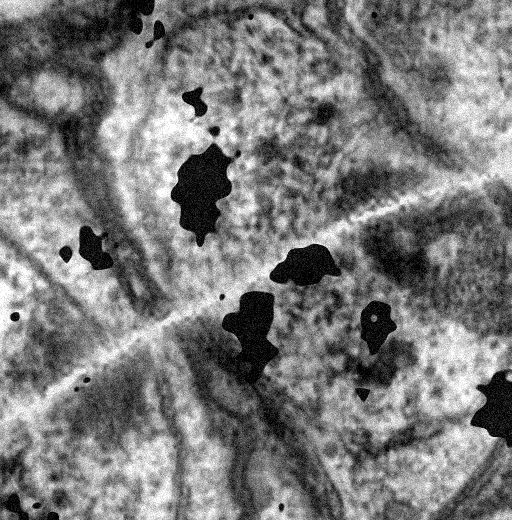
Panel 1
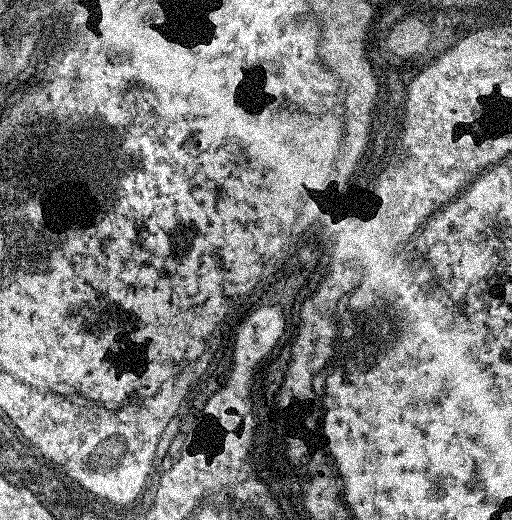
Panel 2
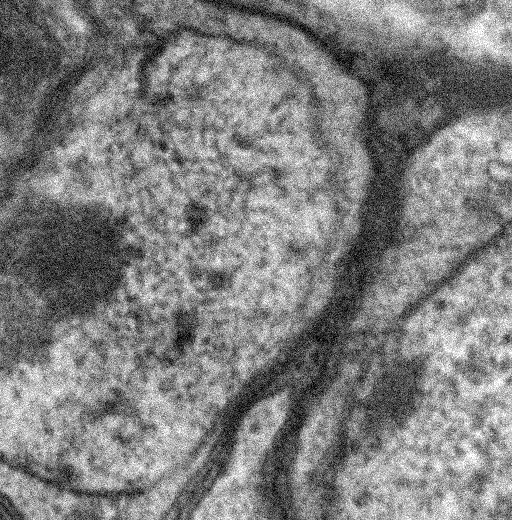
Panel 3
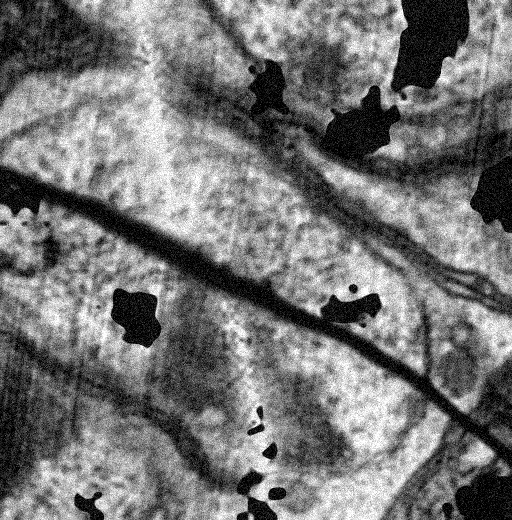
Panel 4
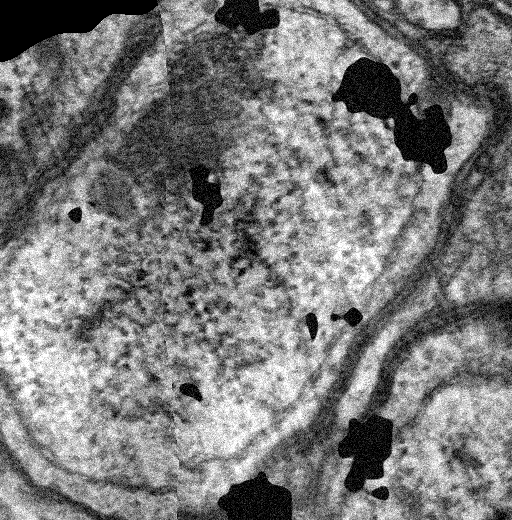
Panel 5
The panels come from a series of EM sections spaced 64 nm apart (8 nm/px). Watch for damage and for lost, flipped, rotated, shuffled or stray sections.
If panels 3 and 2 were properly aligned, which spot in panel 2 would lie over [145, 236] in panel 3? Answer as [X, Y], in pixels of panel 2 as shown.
[143, 147]

